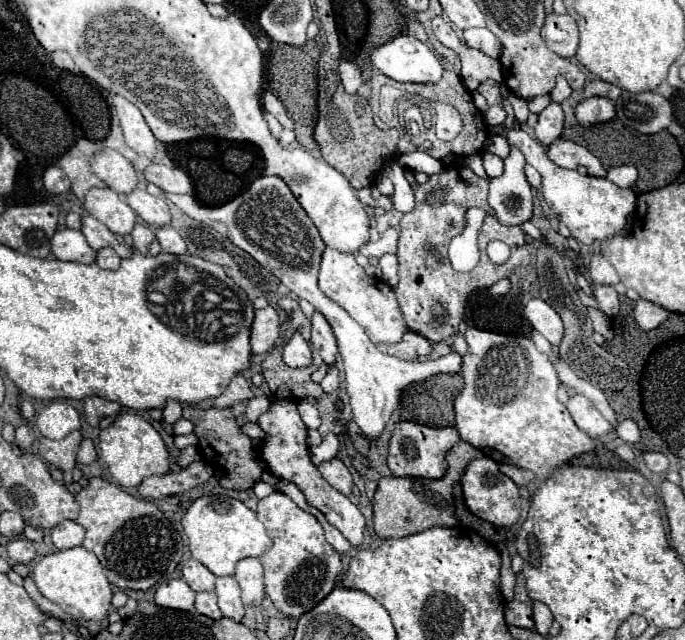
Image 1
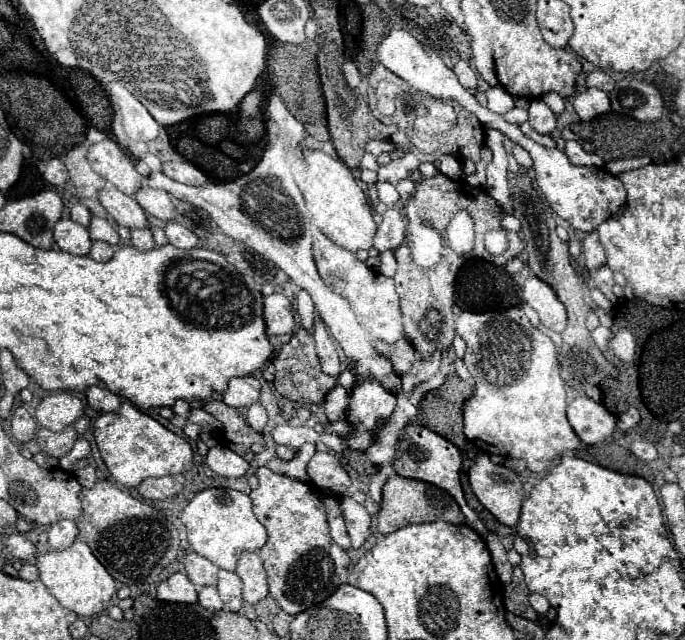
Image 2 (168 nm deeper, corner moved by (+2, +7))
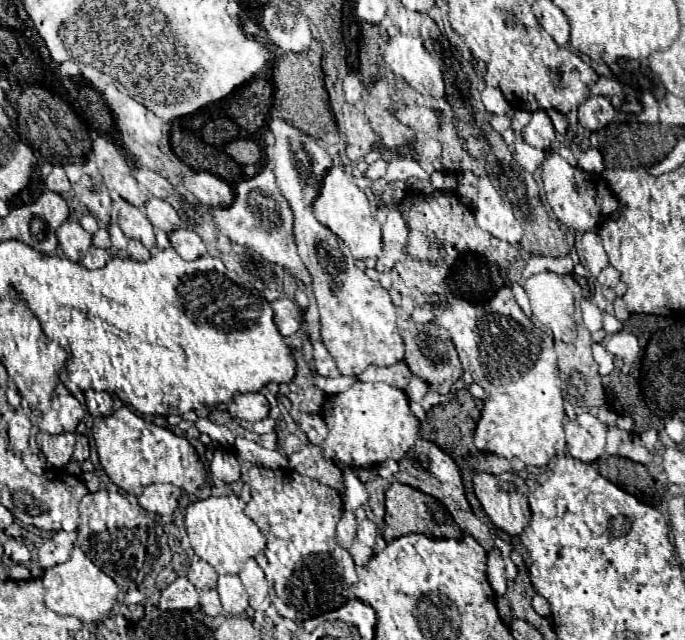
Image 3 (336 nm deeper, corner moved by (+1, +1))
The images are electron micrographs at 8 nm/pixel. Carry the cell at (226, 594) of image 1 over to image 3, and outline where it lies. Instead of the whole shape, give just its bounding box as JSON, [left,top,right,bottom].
[218,575,248,615]

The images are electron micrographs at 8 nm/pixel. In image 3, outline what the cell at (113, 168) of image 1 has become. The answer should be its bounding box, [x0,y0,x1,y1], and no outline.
[92,137,148,207]

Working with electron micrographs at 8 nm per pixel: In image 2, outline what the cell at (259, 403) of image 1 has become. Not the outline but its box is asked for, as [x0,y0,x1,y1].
[247,403,267,431]

